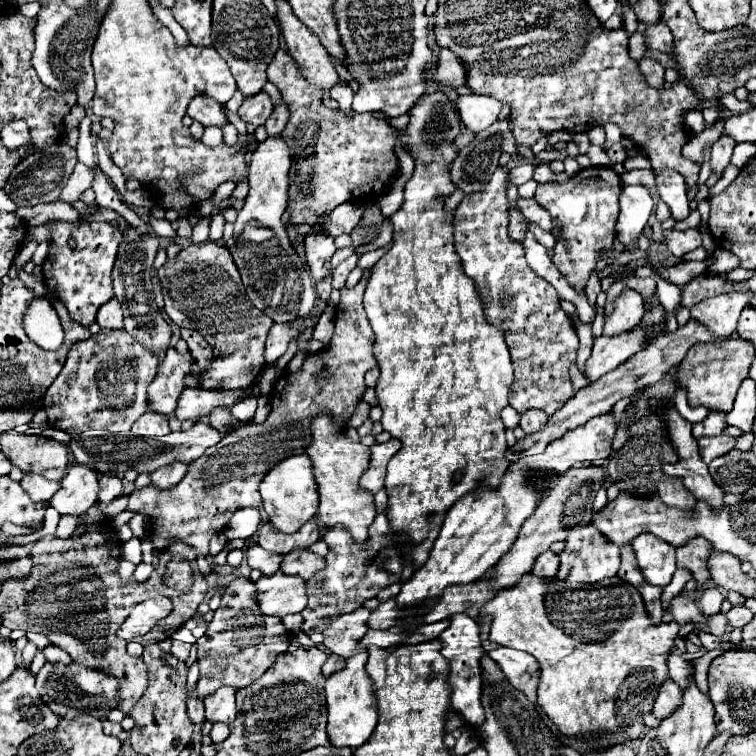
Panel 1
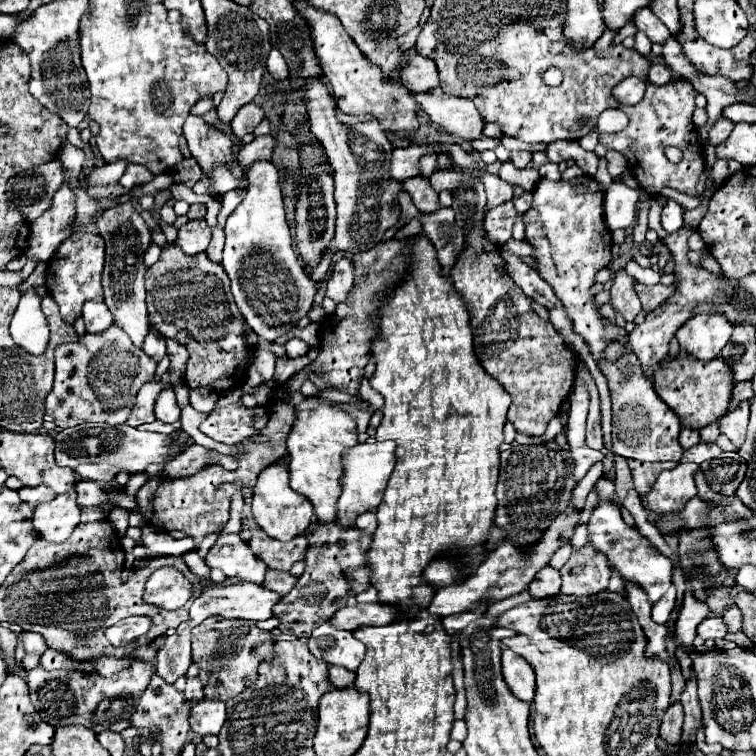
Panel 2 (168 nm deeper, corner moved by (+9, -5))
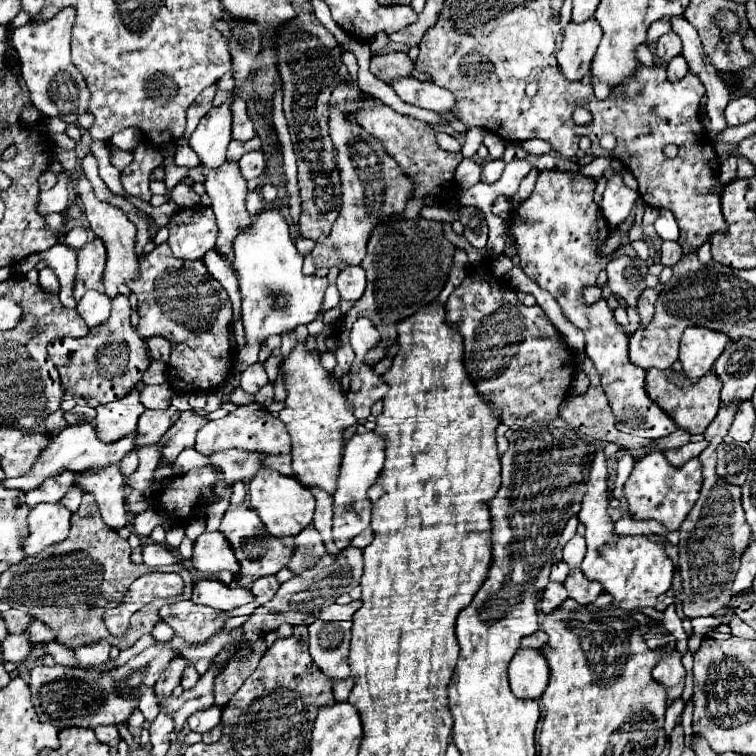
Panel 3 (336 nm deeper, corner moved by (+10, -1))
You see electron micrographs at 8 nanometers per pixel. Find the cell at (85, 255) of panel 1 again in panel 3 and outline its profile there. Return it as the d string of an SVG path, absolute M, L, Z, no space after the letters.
M99 238L87 242L77 252L77 274L73 286L73 298L81 300L87 290L103 290L101 274L105 268L105 246Z

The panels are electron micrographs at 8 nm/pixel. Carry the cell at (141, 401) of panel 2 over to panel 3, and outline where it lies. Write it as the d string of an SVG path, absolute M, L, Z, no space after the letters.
M131 390L121 402L105 404L97 408L97 434L101 434L101 440L115 442L117 438L123 438L125 434L135 432L139 416L145 412L145 406L141 404L141 392Z

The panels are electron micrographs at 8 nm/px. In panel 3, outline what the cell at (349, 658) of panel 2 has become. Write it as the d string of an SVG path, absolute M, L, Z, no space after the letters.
M315 620L309 626L309 654L333 680L349 678L351 622Z

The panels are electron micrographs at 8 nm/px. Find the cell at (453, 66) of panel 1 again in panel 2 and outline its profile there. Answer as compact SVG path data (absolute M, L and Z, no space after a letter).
M414 56L400 68L400 84L410 92L428 92L440 84L438 70L430 58Z

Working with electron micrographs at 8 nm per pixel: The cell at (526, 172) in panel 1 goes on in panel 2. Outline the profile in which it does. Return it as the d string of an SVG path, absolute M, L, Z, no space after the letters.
M482 172L482 184L486 186L486 196L488 196L488 204L486 208L492 210L508 200L512 200L512 186L504 180L500 180L498 176L494 174L488 174L488 172Z

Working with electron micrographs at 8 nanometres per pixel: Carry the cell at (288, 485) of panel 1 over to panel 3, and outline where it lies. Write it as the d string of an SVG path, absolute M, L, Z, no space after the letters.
M261 468L249 482L249 500L271 536L295 536L313 522L315 498L311 490L305 490L293 476Z

